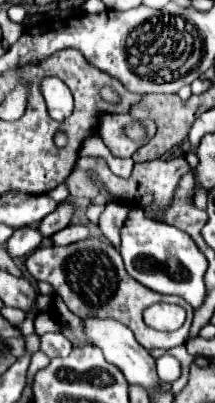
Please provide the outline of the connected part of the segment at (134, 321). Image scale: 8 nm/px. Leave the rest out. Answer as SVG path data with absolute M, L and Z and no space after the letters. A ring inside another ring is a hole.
M88 238L88 240L68 244L68 246L44 244L28 256L26 268L34 276L34 280L48 282L62 296L62 300L66 302L66 306L74 314L78 314L80 318L112 318L112 320L118 320L134 332L134 336L138 338L138 342L146 350L156 350L156 348L170 350L174 346L184 344L190 338L190 326L192 326L192 318L194 318L192 306L180 296L162 296L162 294L152 292L150 288L142 286L134 278L130 278L128 272L124 270L120 252L110 242ZM156 302L168 302L168 304L182 306L188 312L184 326L174 330L174 332L156 332L154 328L146 326L142 320L142 312Z

